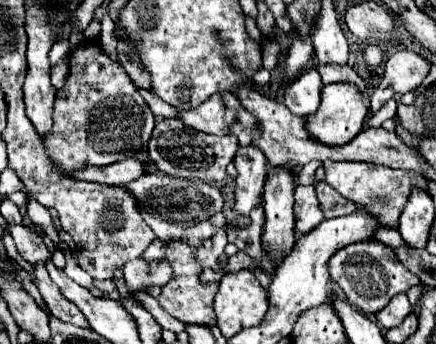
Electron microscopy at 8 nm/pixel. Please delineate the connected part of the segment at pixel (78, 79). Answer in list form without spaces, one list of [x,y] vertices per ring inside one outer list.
[[[84,41],[70,53],[70,75],[58,91],[52,109],[50,135],[42,135],[52,167],[72,175],[90,165],[106,167],[134,157],[152,135],[156,119],[126,75],[98,41]]]

